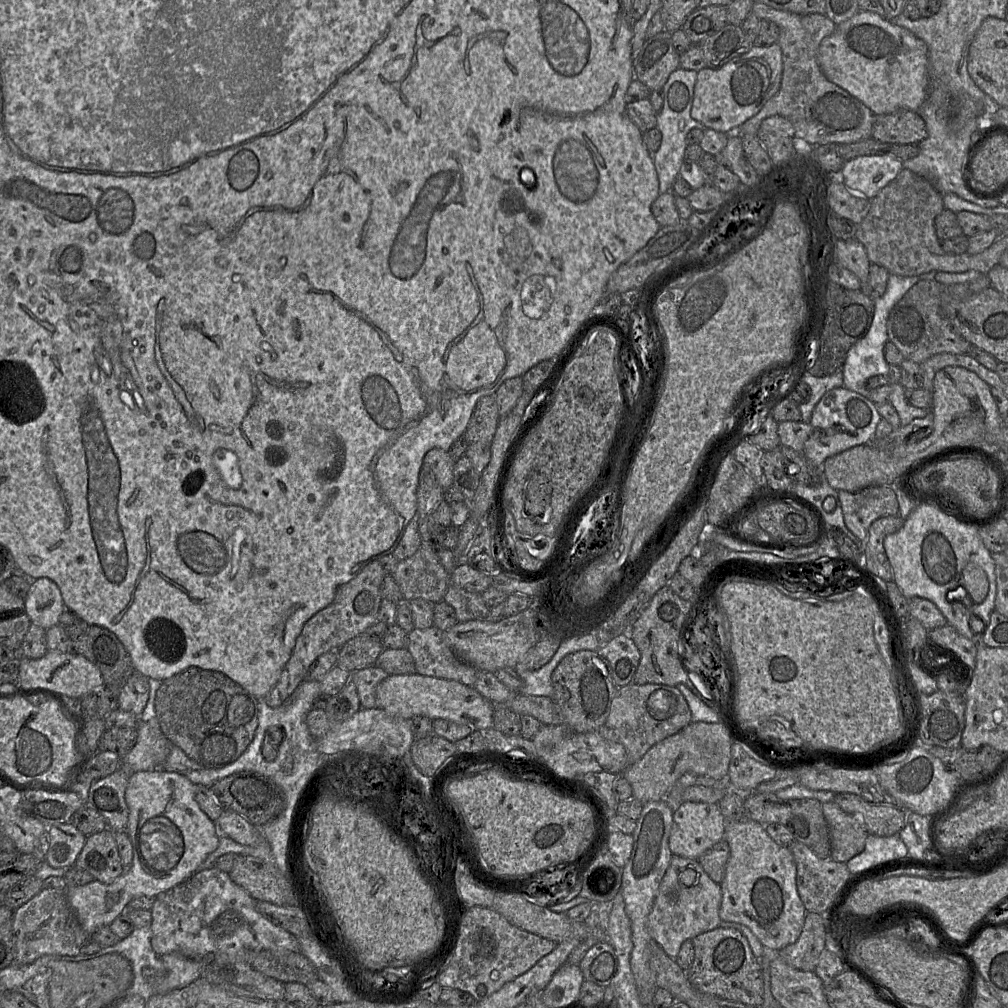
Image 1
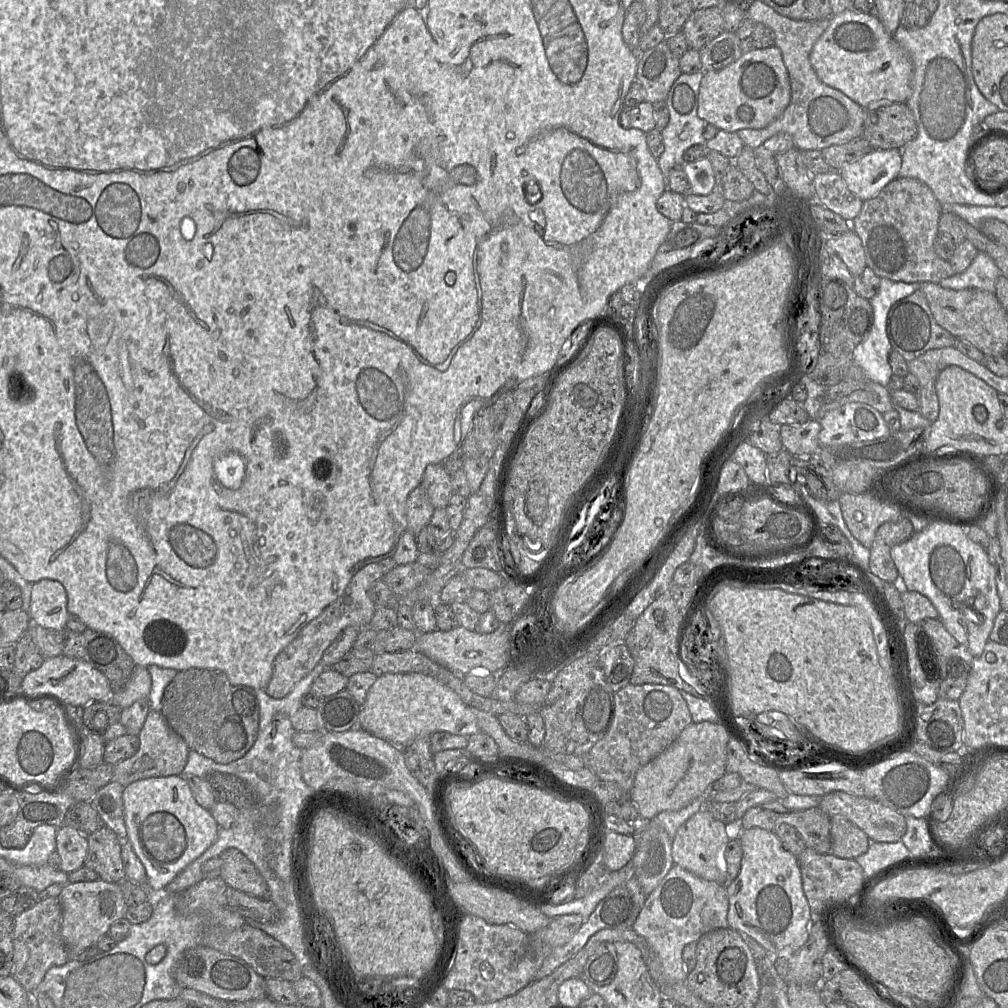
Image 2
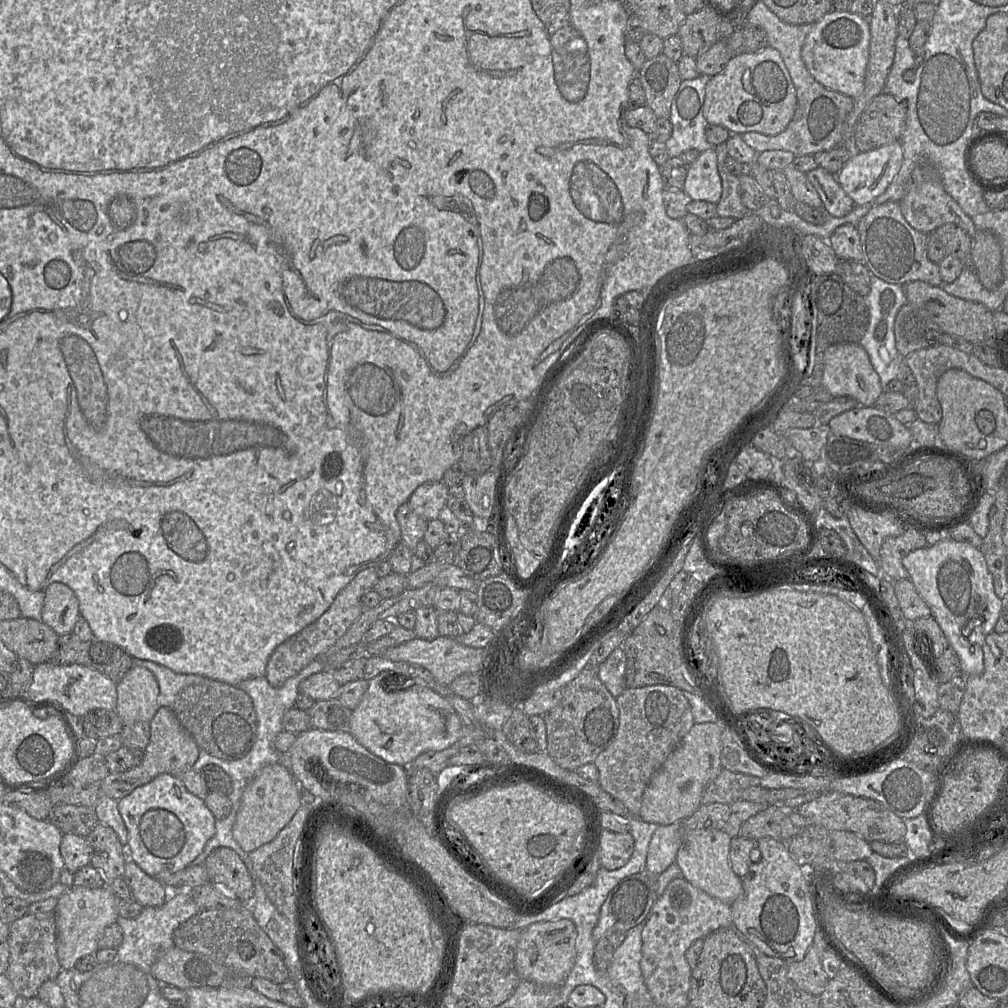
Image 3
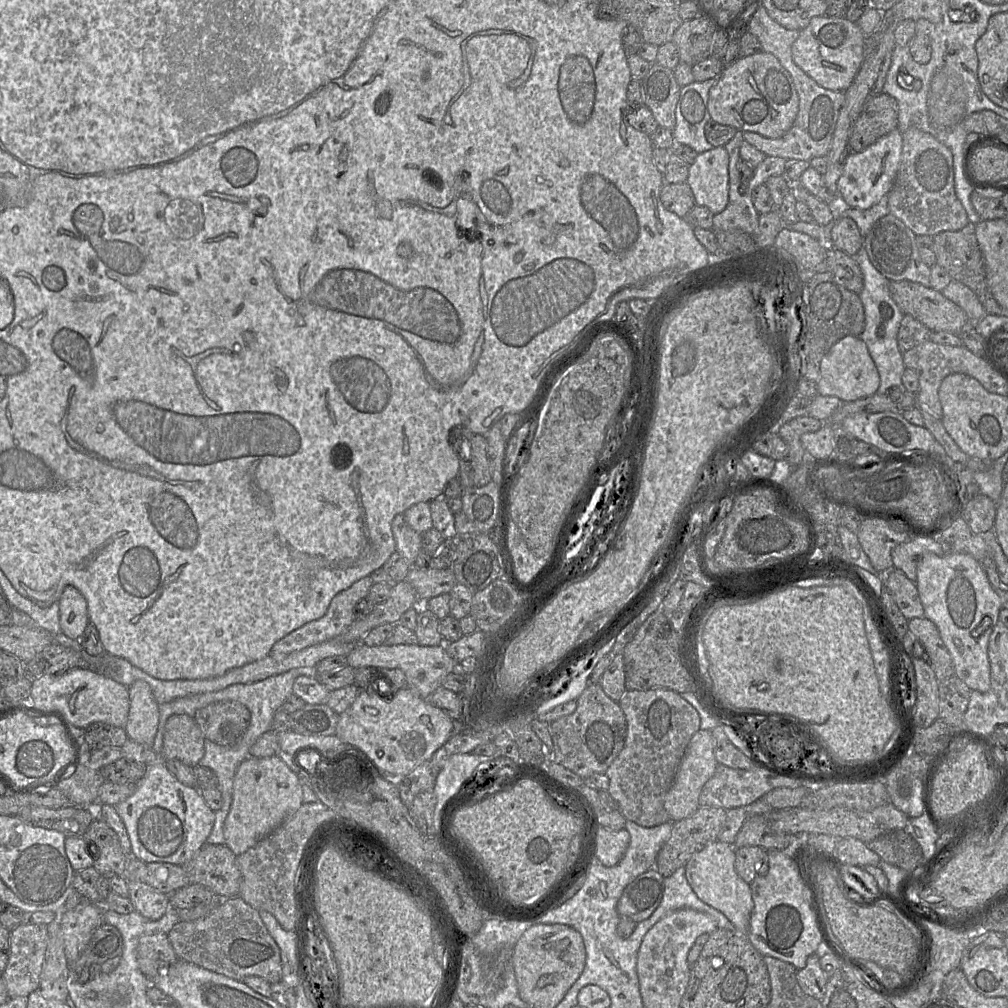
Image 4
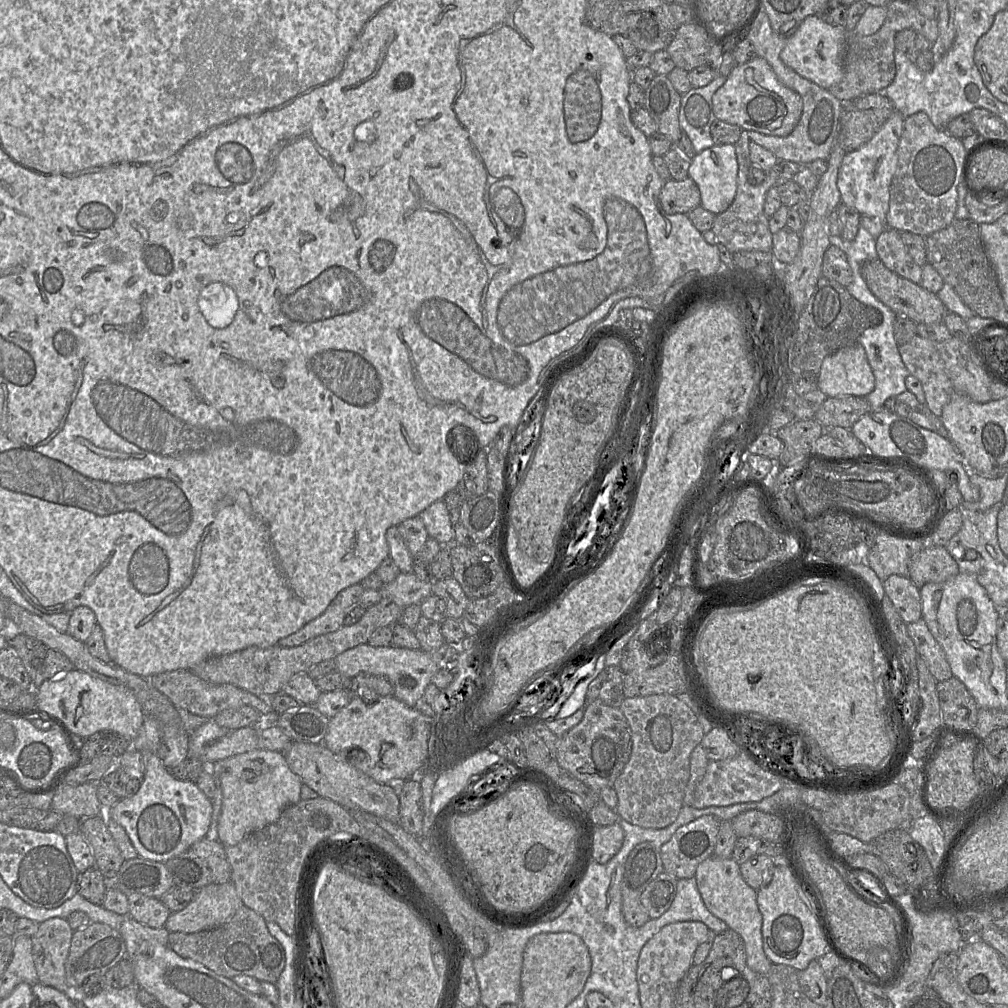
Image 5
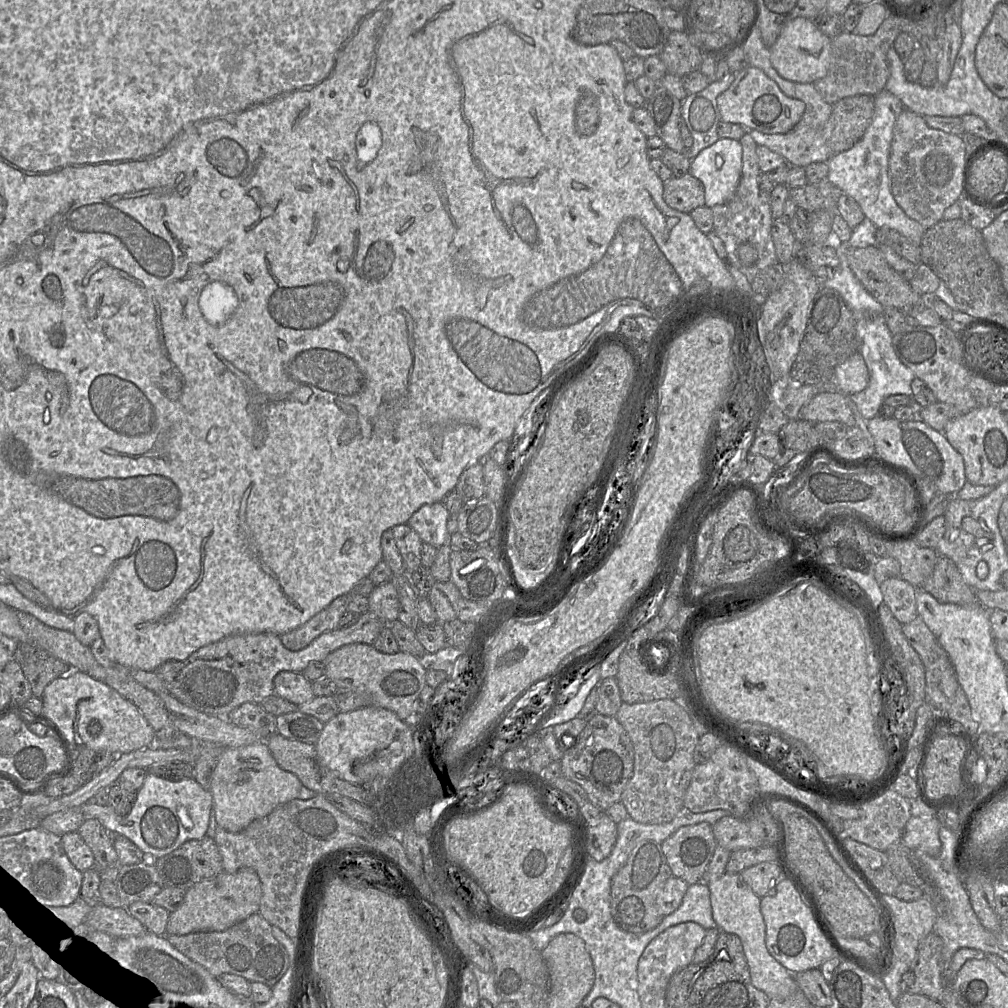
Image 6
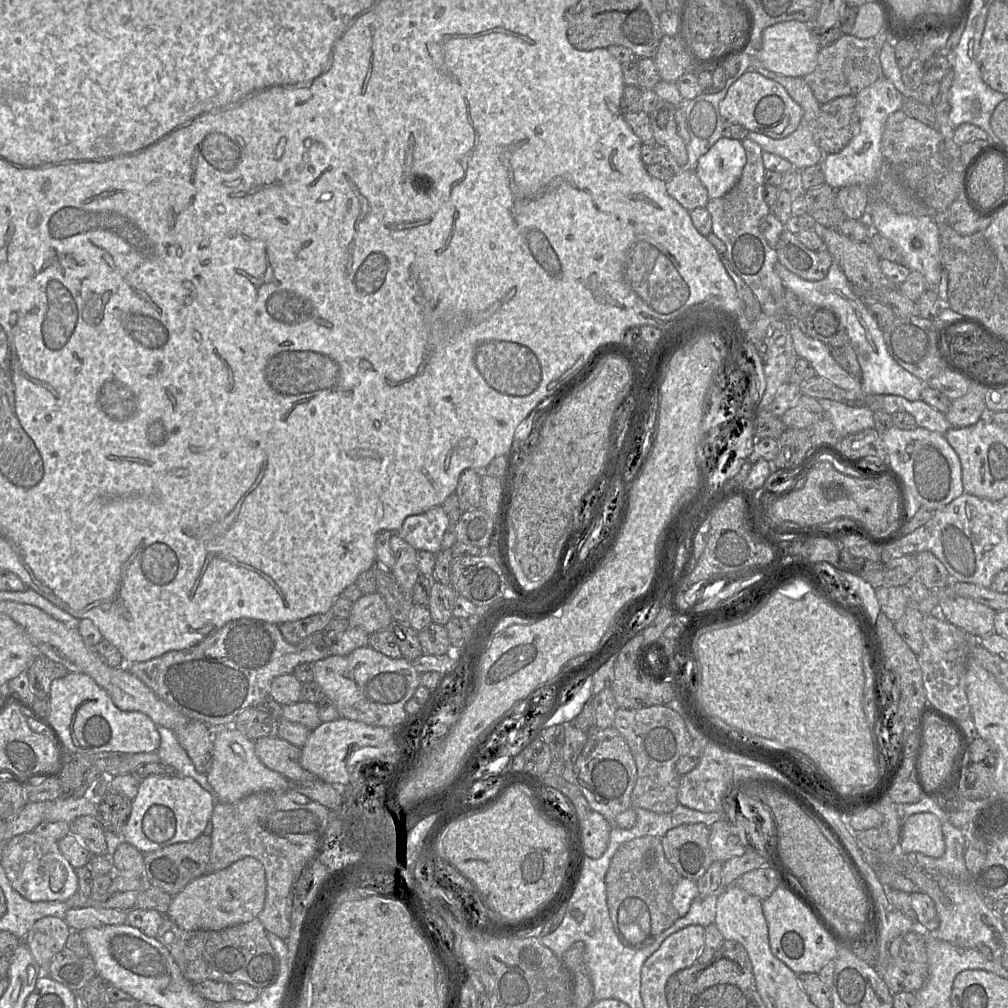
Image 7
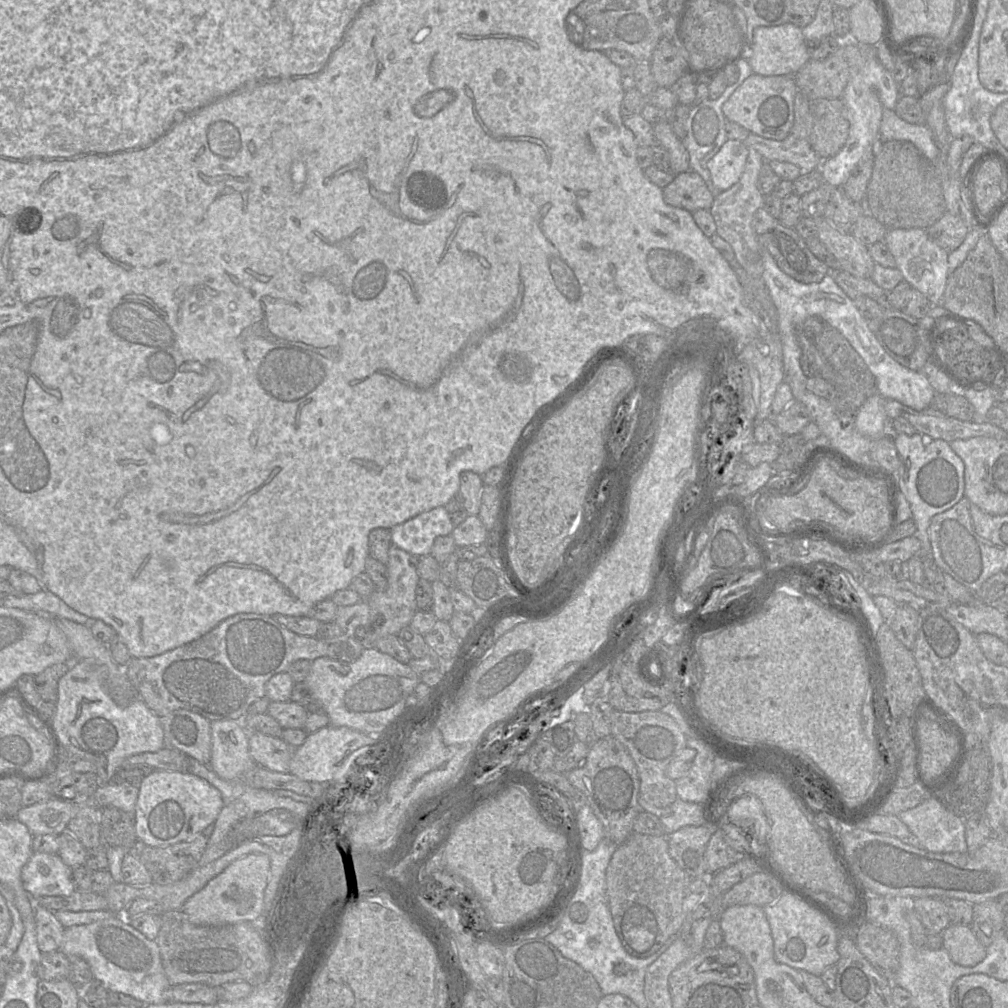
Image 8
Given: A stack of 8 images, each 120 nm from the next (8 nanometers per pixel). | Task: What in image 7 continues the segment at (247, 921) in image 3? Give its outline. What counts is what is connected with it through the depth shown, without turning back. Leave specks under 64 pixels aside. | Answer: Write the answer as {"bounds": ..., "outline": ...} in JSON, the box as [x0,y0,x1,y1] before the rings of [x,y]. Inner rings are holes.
{"bounds":[156,916,279,989],"outline":[[[164,916],[156,939],[170,952],[184,977],[193,984],[206,980],[229,985],[246,983],[263,989],[275,982],[279,960],[258,918],[220,931],[186,931]]]}

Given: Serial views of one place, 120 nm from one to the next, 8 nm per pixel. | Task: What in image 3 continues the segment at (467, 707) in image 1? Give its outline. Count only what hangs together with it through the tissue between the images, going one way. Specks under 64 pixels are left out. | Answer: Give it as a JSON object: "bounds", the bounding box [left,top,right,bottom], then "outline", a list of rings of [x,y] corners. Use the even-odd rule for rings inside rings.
{"bounds":[350,671,462,767],"outline":[[[383,671],[369,680],[360,703],[352,710],[350,733],[374,755],[389,763],[408,767],[423,752],[441,751],[456,744],[461,737],[462,723],[446,697],[427,686],[411,685],[404,688],[403,678],[395,672]]]}

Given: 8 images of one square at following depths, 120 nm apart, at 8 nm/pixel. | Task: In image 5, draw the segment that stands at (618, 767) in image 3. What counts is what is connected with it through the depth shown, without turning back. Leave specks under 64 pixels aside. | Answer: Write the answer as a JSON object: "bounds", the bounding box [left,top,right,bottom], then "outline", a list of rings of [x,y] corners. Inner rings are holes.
{"bounds":[615,694,704,829],"outline":[[[653,694],[625,698],[620,706],[631,730],[629,761],[615,780],[616,813],[625,821],[647,829],[663,829],[678,817],[690,777],[690,755],[704,737],[693,711],[676,696]]]}

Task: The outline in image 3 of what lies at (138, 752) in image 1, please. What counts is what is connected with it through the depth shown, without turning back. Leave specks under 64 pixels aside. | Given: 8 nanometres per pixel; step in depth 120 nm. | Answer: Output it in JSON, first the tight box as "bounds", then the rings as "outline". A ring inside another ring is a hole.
{"bounds":[101,707,200,800],"outline":[[[160,707],[150,724],[150,740],[140,764],[125,772],[109,773],[101,782],[102,795],[120,800],[137,787],[149,783],[160,774],[178,775],[186,770],[193,769],[199,757],[200,748],[190,733],[182,726],[172,709]]]}

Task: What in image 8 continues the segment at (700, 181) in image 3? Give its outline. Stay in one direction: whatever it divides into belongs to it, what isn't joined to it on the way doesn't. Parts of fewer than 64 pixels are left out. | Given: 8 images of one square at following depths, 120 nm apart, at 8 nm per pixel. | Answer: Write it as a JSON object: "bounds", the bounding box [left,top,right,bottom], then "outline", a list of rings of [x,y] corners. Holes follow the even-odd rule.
{"bounds":[709,139,748,191],"outline":[[[728,139],[719,151],[709,160],[713,186],[725,191],[737,183],[745,169],[748,147],[743,141]]]}

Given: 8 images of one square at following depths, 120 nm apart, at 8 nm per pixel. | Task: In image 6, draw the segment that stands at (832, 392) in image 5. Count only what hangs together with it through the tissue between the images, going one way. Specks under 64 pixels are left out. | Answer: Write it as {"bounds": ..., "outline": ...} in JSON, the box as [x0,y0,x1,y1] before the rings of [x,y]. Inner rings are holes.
{"bounds":[830,353,869,395],"outline":[[[854,353],[830,372],[830,381],[836,391],[853,395],[863,391],[869,383],[869,372],[862,355]]]}

